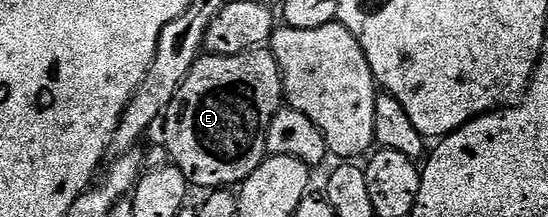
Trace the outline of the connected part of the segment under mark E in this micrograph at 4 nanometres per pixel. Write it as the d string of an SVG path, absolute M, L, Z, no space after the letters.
M257 48L234 56L205 53L196 59L162 115L162 143L168 150L171 165L186 176L189 187L201 186L204 192L239 187L264 163L268 154L268 129L284 101L284 77L271 49Z

